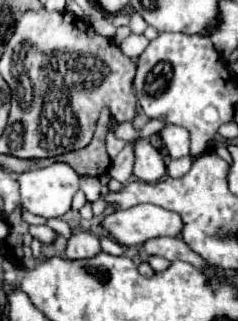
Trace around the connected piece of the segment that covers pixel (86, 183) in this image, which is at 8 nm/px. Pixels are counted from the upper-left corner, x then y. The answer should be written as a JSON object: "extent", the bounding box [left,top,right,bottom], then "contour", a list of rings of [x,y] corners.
{"extent":[81,176,101,202],"contour":[[[83,176],[81,178],[81,190],[85,192],[89,202],[95,202],[99,198],[99,188],[101,188],[99,178],[91,178],[91,176]]]}

